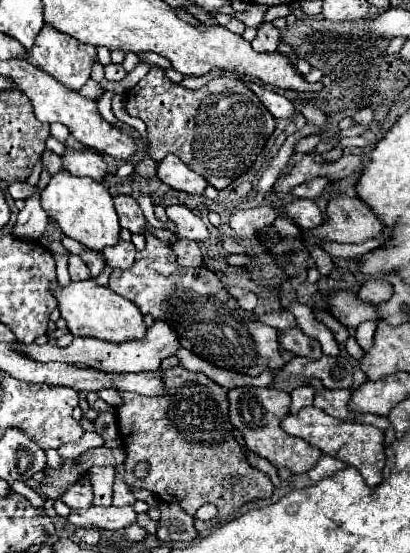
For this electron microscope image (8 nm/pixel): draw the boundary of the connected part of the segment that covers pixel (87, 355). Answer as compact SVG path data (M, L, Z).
M154 322L154 326L146 332L142 340L130 340L122 344L114 344L114 342L106 342L98 338L74 336L70 346L56 350L56 360L68 362L68 364L84 364L88 368L96 368L102 372L148 372L148 370L158 370L162 358L172 356L178 348L180 348L180 342L174 330L166 322Z

